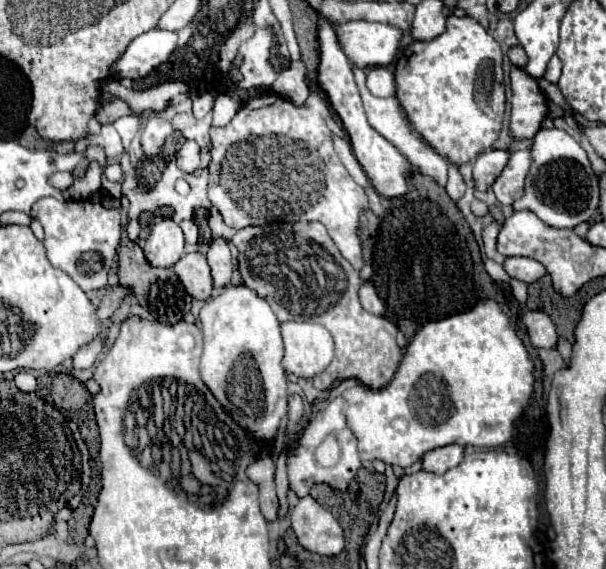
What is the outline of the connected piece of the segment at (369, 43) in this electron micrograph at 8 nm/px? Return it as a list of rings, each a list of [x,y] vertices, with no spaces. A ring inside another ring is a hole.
[[[351,20],[333,24],[333,28],[343,52],[357,68],[389,66],[397,54],[401,30],[389,24]]]

